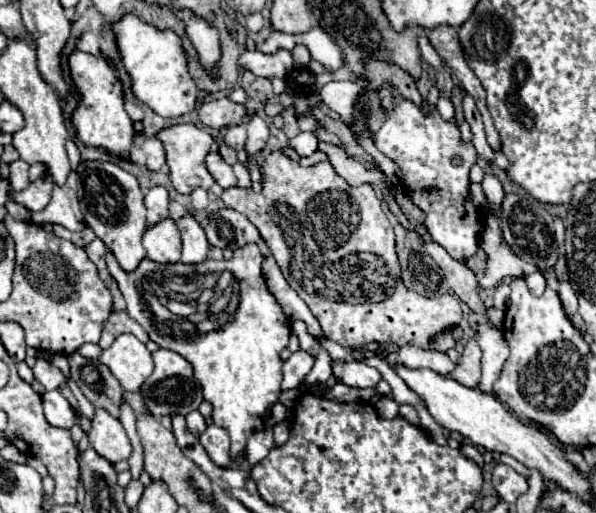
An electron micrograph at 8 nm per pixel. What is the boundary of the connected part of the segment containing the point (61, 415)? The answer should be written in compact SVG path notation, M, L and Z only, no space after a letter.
M46 391L42 395L42 405L44 405L46 421L52 427L72 429L72 425L74 425L74 411L72 411L72 405L66 401L66 397L60 391Z

